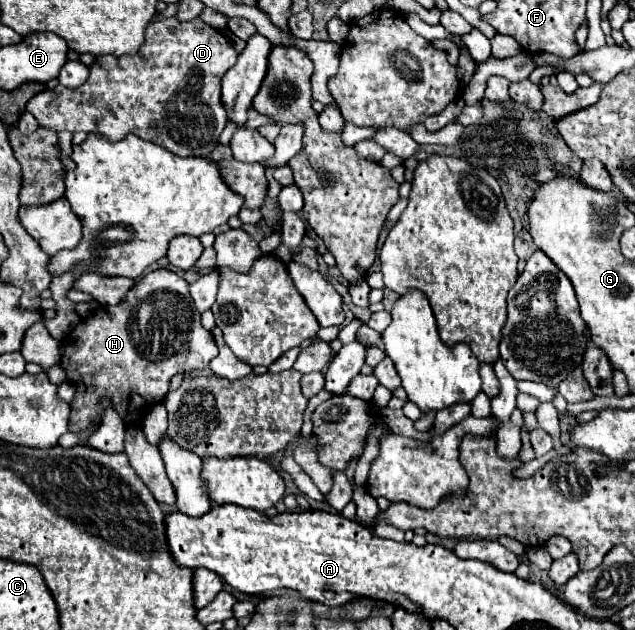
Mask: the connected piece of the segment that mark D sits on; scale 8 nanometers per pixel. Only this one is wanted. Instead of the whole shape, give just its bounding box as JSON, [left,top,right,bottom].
[27,17,237,157]

